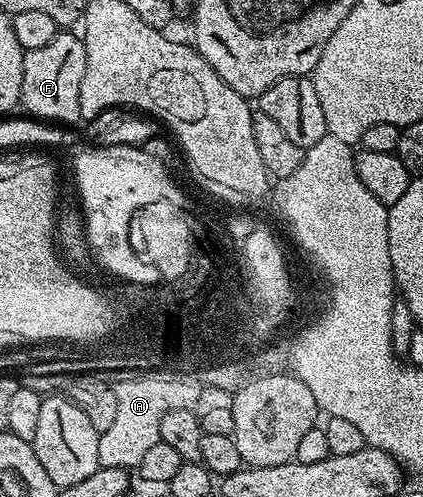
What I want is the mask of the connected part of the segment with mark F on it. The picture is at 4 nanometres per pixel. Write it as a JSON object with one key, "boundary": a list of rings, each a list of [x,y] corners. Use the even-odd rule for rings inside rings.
{"boundary":[[[69,29],[58,30],[57,35],[51,37],[48,45],[25,52],[20,106],[26,107],[29,110],[26,112],[35,120],[48,121],[54,125],[80,124],[82,122],[81,110],[79,109],[79,89],[83,89],[83,73],[87,69],[87,49],[84,38],[80,34],[72,35],[73,33]]]}

